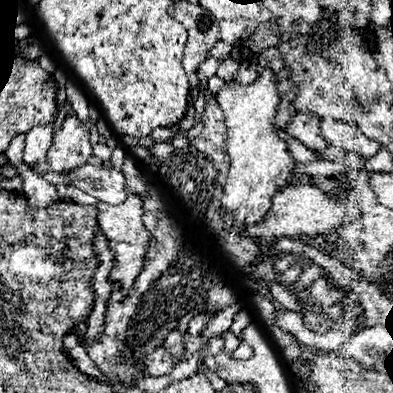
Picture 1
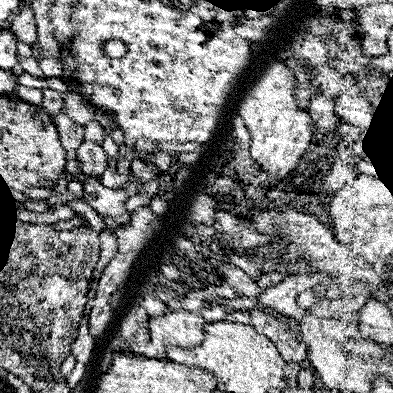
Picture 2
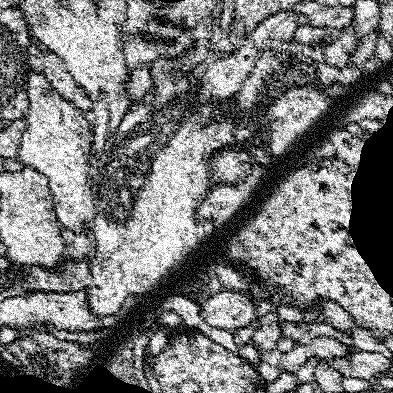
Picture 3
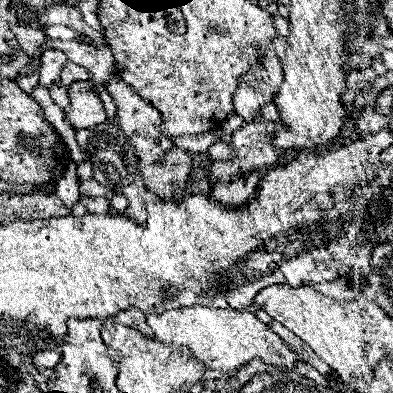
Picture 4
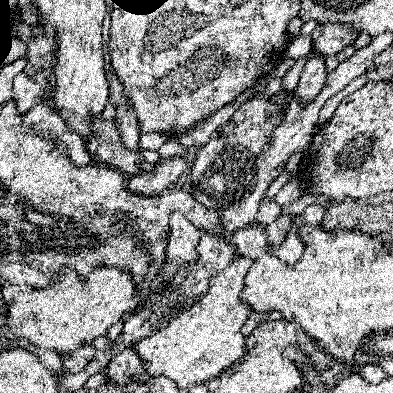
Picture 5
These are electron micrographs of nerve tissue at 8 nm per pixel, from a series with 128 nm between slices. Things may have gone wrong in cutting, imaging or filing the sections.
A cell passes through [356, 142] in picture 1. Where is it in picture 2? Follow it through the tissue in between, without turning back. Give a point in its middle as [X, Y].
[357, 111]

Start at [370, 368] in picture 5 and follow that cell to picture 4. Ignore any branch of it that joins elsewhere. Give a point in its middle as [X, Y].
[51, 358]

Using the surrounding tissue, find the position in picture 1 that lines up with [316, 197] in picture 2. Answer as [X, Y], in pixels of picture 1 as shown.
[317, 216]

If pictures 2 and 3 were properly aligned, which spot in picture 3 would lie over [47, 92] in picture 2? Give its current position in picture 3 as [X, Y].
[272, 366]

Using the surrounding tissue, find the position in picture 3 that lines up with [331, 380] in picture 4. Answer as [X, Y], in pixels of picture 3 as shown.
[40, 41]

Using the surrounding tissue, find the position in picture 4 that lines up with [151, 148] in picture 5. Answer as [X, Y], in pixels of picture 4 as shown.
[238, 139]

